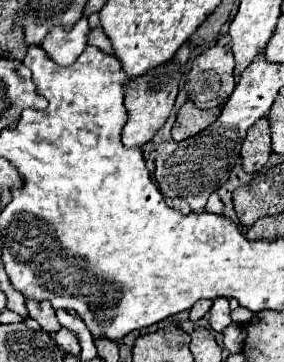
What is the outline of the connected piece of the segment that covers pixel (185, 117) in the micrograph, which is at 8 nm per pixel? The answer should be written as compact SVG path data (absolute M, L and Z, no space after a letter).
M188 100L180 110L178 110L178 118L176 124L172 128L172 138L176 142L202 132L206 126L210 126L216 118L220 116L220 108L212 108L212 110L200 110L196 108L196 104L192 100Z

